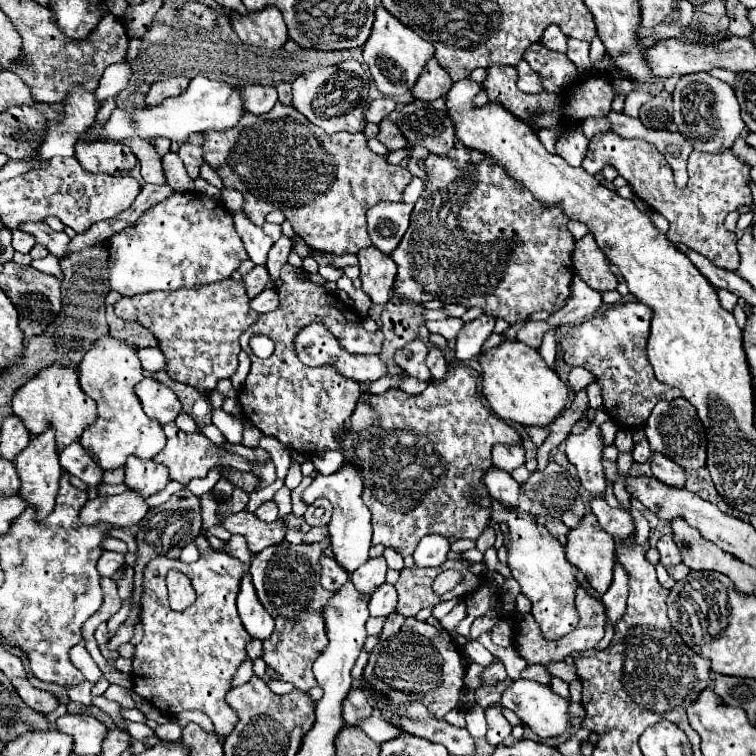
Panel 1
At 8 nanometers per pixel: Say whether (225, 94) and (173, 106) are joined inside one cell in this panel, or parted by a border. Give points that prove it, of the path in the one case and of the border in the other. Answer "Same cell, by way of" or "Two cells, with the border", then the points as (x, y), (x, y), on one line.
Same cell, by way of (199, 113)

